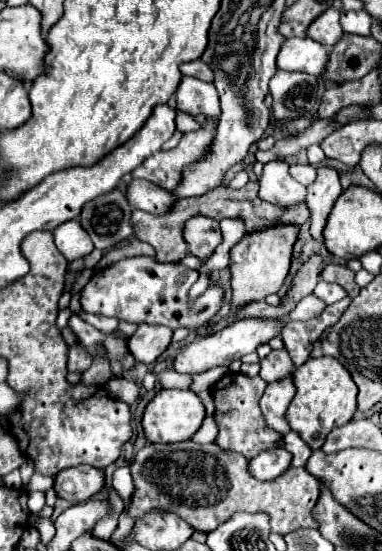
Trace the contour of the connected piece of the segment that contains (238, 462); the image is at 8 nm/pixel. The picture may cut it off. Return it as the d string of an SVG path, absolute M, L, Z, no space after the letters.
M149 443L131 461L131 477L135 491L131 495L127 515L131 519L143 517L153 507L177 513L187 525L197 531L211 533L217 525L225 523L237 511L267 513L271 531L287 535L295 529L319 529L313 517L321 483L304 467L290 468L273 481L257 481L247 471L247 461L233 451L223 451L215 443L197 445L185 443Z

